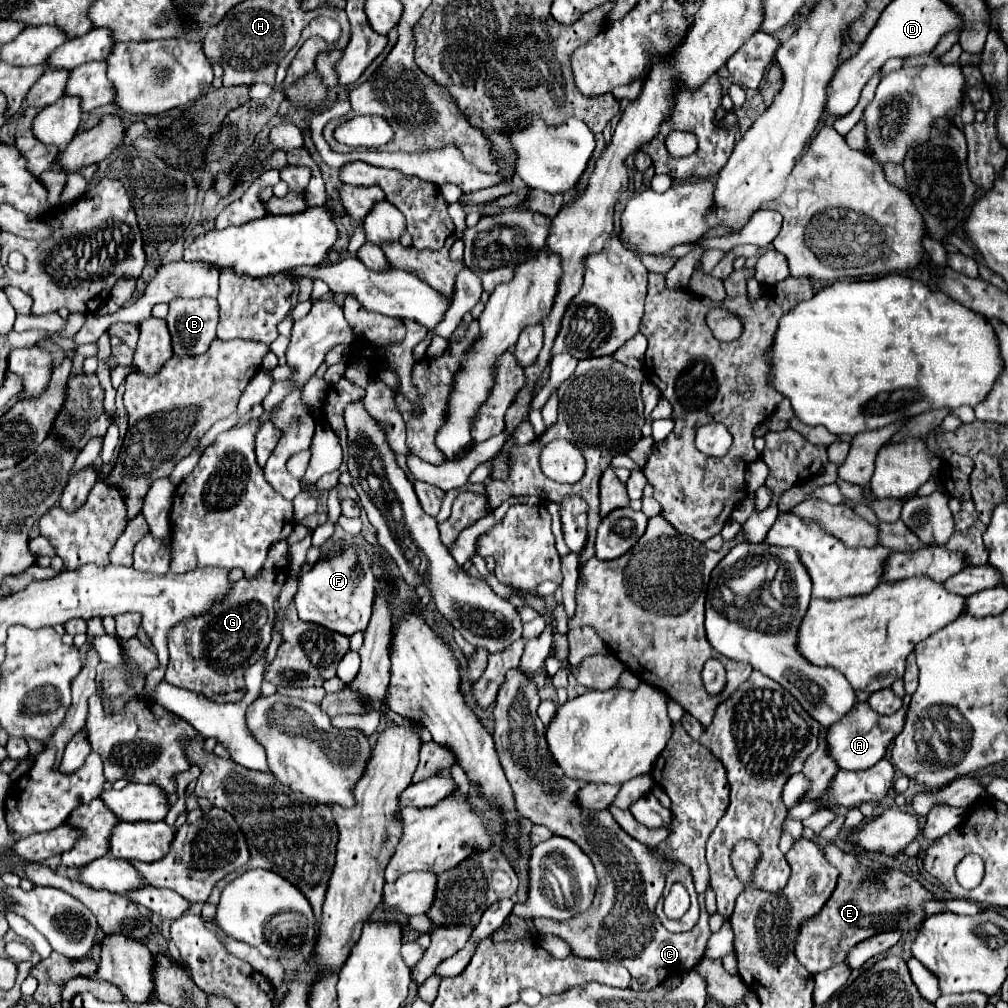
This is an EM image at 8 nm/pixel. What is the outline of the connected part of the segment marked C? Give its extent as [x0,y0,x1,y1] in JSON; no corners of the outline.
[494,667,712,991]

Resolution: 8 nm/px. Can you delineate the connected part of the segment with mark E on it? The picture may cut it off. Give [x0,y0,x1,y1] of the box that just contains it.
[794,843,932,975]

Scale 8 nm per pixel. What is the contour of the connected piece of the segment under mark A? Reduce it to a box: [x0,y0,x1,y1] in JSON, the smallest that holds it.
[826,703,908,771]

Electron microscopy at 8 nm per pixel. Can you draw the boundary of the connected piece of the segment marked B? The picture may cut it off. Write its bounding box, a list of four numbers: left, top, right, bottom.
[166,299,216,355]

